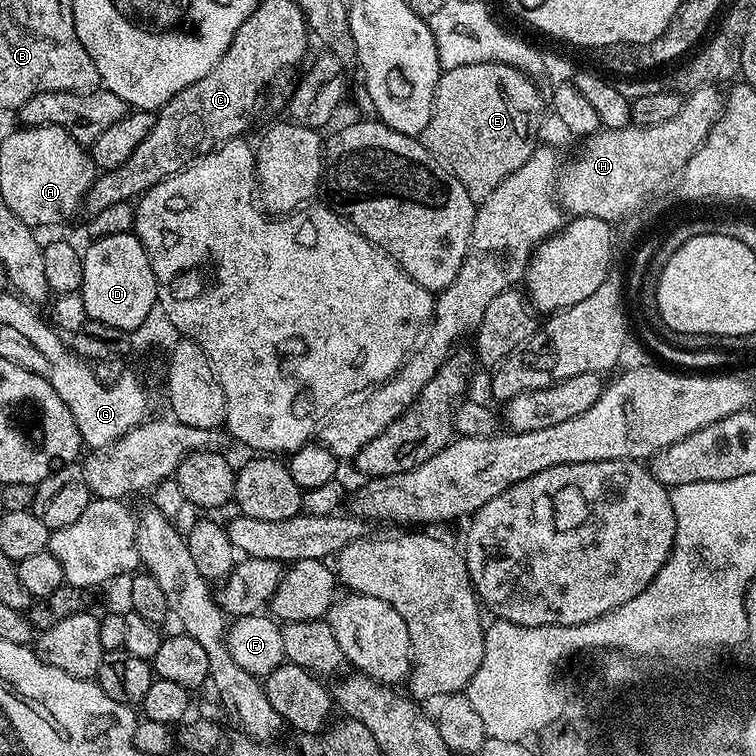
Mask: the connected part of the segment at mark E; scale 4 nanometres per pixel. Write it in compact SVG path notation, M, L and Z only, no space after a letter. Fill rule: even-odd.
M491 60L466 66L445 68L440 73L440 81L434 94L434 106L426 130L418 137L428 153L440 161L448 171L466 186L466 194L474 201L486 199L501 182L510 178L526 158L538 146L540 119L546 116L546 100L536 89L537 81L519 72L514 66L506 66Z

